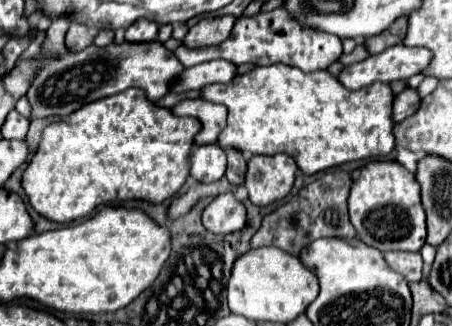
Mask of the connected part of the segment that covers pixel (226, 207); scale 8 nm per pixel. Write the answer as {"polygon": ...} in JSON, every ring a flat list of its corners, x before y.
{"polygon":[[232,192,216,196,202,212,202,224,208,232,230,234,246,224,246,208]]}

